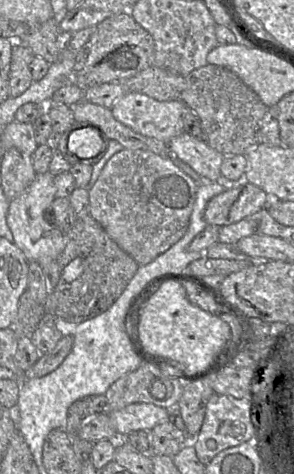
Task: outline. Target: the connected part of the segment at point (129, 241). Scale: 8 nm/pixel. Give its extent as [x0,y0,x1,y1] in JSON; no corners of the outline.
[88,149,198,266]

